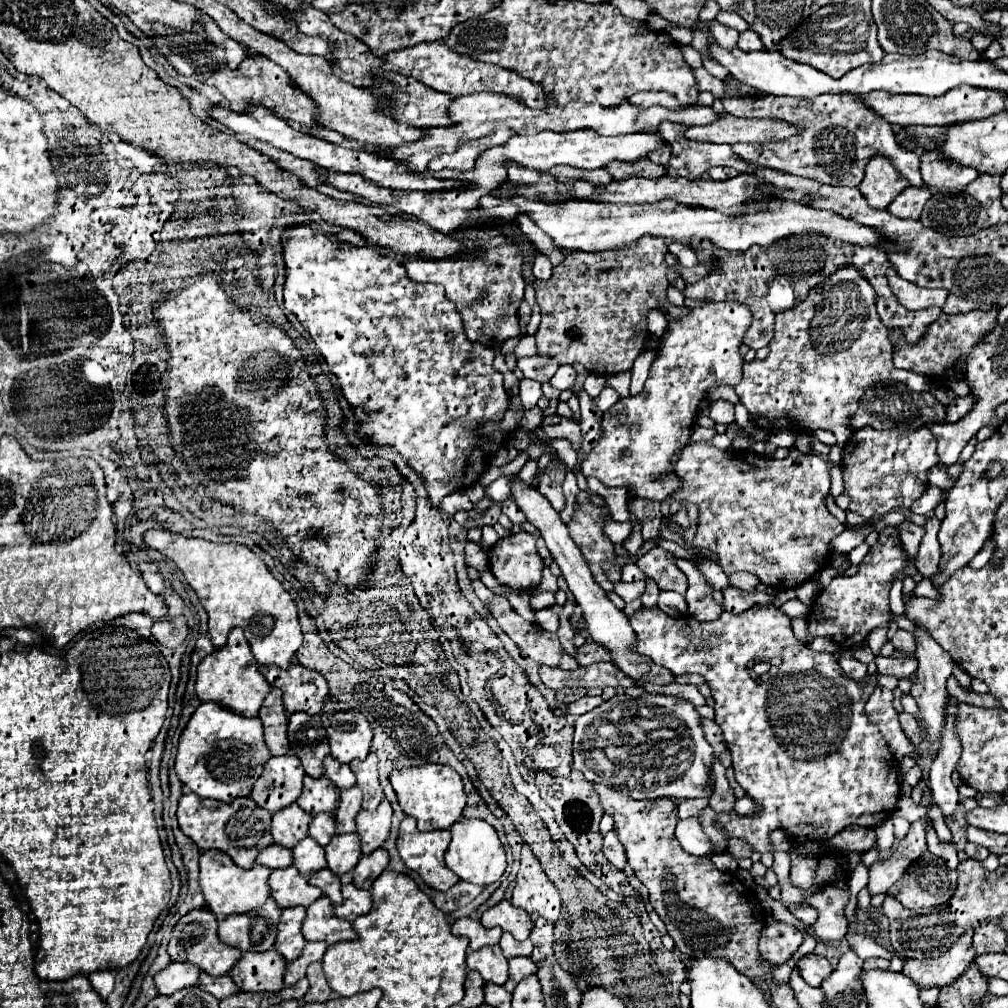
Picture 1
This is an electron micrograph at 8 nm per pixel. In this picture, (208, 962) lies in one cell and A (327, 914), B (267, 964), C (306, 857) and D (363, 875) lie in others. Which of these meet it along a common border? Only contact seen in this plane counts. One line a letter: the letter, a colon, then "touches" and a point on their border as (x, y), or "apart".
A: apart
B: touches (235, 963)
C: apart
D: apart

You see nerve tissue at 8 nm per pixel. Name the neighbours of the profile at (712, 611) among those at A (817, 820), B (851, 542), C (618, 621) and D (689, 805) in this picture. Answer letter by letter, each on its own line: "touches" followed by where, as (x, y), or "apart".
A: touches (704, 621)
B: apart
C: apart
D: apart

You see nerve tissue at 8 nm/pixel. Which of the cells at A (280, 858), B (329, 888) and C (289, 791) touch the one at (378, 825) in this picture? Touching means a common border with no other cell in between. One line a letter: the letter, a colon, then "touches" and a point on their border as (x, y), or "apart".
A: apart
B: apart
C: apart

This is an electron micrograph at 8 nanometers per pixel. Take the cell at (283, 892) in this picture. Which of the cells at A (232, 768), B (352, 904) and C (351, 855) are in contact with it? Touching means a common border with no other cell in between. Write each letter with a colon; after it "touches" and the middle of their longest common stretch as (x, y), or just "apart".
A: apart
B: apart
C: apart

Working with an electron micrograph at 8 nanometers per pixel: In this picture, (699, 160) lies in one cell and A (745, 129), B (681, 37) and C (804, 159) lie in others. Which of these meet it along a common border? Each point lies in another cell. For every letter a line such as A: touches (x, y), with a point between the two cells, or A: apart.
A: touches (703, 142)
B: apart
C: touches (740, 158)

